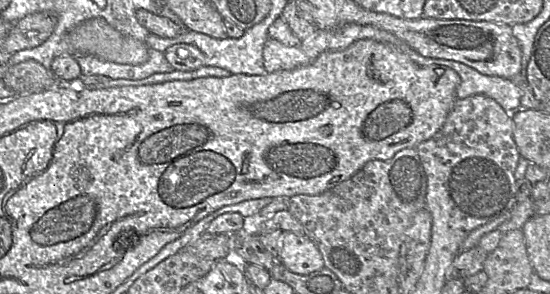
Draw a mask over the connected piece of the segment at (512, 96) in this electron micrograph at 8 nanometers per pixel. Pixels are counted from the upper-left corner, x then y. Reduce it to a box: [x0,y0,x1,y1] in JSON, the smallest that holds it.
[408,48,522,113]

